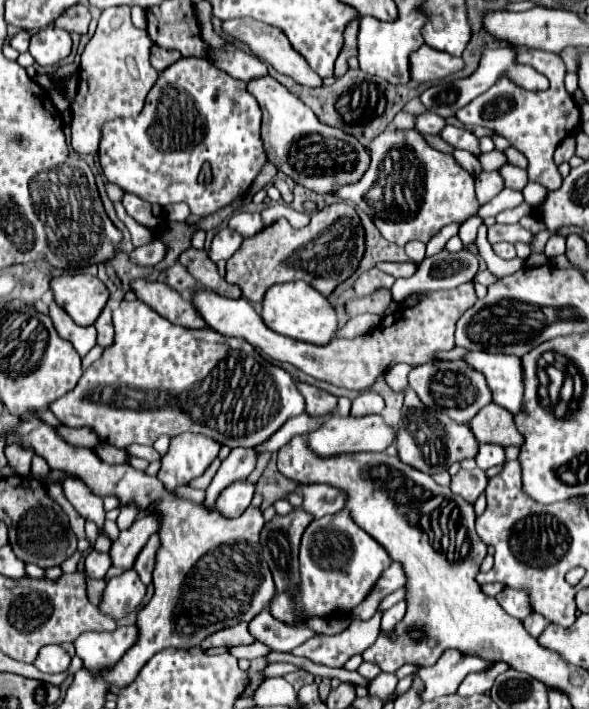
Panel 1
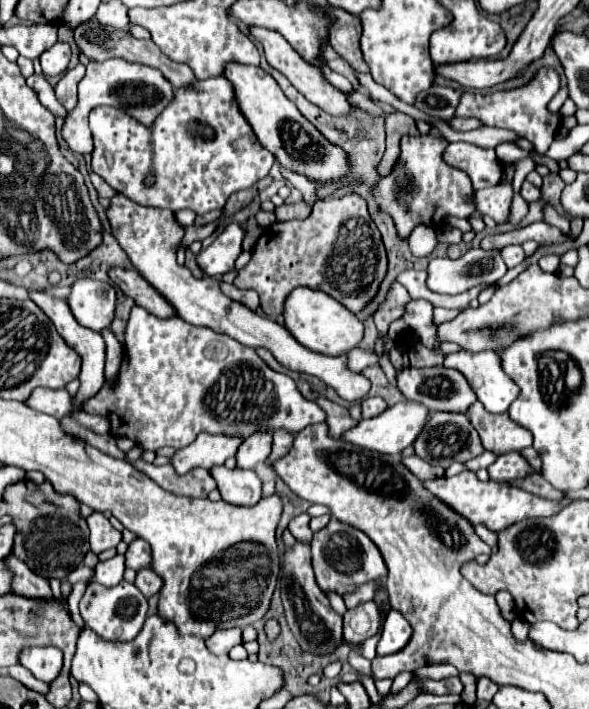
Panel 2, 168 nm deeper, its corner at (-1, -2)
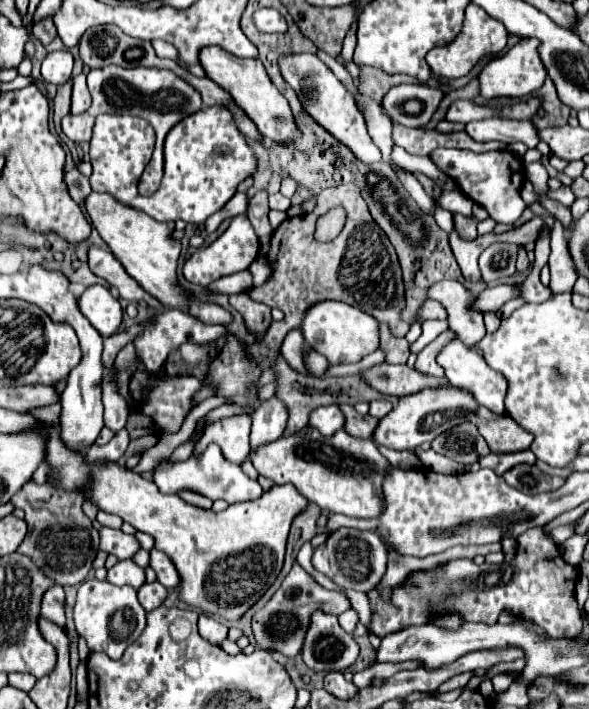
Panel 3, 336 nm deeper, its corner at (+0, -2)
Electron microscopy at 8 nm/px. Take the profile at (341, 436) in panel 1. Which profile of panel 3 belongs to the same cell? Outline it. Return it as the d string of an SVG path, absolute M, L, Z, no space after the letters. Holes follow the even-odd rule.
M455 387L447 389L423 389L419 393L401 397L399 403L393 407L391 413L387 413L377 423L377 431L373 433L373 443L377 447L389 447L395 451L403 449L415 449L421 443L433 441L439 433L451 429L453 425L459 425L463 421L475 421L477 401L471 397L471 393L459 391Z

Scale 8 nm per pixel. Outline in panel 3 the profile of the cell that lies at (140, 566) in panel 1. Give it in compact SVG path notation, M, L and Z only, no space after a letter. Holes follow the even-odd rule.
M153 581L153 583L145 583L141 585L141 589L137 591L139 595L139 603L143 605L143 609L149 613L153 609L157 609L165 597L167 597L167 589L159 583L159 581Z

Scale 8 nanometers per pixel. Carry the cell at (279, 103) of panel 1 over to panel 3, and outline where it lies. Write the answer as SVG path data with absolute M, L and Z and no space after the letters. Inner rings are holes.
M205 47L201 51L199 59L201 59L201 65L203 65L207 77L211 81L215 81L219 87L223 87L233 97L233 101L247 113L247 117L257 125L257 129L263 137L267 137L279 145L289 145L301 135L301 131L297 131L297 123L293 119L287 99L271 83L267 71L259 59L241 59L219 47Z

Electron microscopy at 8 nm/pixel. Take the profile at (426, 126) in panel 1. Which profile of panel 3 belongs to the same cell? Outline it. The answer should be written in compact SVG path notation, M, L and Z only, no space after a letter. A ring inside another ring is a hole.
M481 119L469 121L465 131L475 141L501 141L505 145L523 141L527 147L535 147L539 143L537 127L531 121L505 121L505 119Z

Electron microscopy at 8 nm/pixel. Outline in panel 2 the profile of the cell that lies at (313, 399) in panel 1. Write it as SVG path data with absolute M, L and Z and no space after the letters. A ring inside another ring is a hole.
M320 397L316 403L322 405L322 409L324 409L326 415L328 415L326 423L328 423L328 427L330 427L330 435L332 435L332 437L342 437L342 433L346 433L348 429L356 427L358 421L354 421L354 419L350 417L350 413L348 413L346 407L340 407L340 405L336 405L336 403L324 399L324 397Z

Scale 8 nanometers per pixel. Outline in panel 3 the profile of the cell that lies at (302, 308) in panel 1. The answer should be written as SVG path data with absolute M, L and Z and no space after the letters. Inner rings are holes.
M319 301L317 305L311 305L305 311L301 333L305 337L305 345L321 355L325 355L331 363L357 363L365 355L379 349L379 323L359 311L357 307L351 307L341 301Z

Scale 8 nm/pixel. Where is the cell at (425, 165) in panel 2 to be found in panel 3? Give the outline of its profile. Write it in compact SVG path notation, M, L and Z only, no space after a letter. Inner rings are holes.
M395 121L391 123L393 123L393 143L403 147L411 155L429 157L429 153L433 153L433 149L437 147L471 149L476 153L506 149L506 145L498 141L477 142L465 131L439 133L435 129L423 131L423 129L409 129L409 127L397 125Z

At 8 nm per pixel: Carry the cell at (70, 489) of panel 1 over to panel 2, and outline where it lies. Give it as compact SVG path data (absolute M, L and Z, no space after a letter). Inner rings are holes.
M92 513L86 521L90 527L90 547L96 555L110 547L116 547L122 541L122 533L116 531L102 513Z

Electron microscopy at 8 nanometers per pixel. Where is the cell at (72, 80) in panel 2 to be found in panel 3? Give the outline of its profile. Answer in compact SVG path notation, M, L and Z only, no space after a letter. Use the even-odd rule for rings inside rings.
M85 73L73 77L73 93L71 93L71 113L83 113L91 105L91 95L87 91Z

